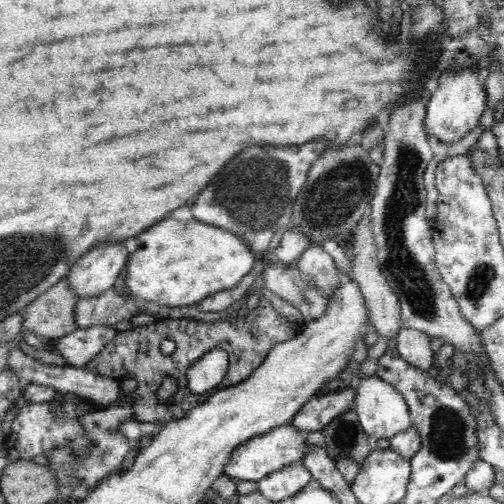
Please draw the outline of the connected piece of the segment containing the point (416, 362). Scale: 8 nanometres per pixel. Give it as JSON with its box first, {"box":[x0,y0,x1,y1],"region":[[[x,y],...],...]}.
{"box":[396,328,432,372],"region":[[[408,328],[408,330],[402,330],[398,336],[396,336],[396,344],[398,344],[398,350],[402,354],[404,360],[408,360],[414,368],[422,370],[422,372],[428,372],[432,364],[432,350],[430,350],[430,342],[432,338],[416,328]]]}

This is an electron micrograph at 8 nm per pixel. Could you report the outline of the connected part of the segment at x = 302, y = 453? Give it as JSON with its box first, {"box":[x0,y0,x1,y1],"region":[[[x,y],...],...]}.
{"box":[224,424,316,482],"region":[[[282,424],[274,430],[270,430],[268,434],[252,438],[250,442],[246,442],[238,450],[234,450],[234,454],[230,456],[230,464],[226,464],[224,476],[230,476],[238,482],[260,482],[268,474],[276,474],[278,470],[284,470],[294,464],[304,464],[306,458],[316,450],[314,444],[306,442],[306,436],[308,436],[306,430],[300,430],[292,424]]]}

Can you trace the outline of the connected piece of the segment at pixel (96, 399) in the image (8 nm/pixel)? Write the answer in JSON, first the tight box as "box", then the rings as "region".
{"box":[6,348,122,410],"region":[[[14,348],[10,352],[10,358],[8,358],[8,366],[6,368],[12,368],[22,384],[40,384],[40,386],[52,386],[60,396],[64,394],[74,394],[78,398],[86,398],[90,402],[94,402],[100,410],[106,410],[114,404],[118,404],[118,400],[122,398],[122,378],[114,378],[114,376],[106,376],[106,374],[96,374],[92,370],[88,370],[86,366],[84,368],[74,368],[74,366],[48,366],[44,362],[38,362],[36,358],[28,356],[26,352],[22,352],[20,348]]]}

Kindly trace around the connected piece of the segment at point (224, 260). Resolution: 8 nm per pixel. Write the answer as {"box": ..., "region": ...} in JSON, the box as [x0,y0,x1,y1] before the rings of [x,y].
{"box":[124,220,262,308],"region":[[[162,220],[136,236],[132,246],[134,252],[128,258],[124,288],[132,296],[140,296],[160,308],[198,306],[216,292],[236,288],[262,262],[262,256],[254,254],[234,232],[198,220]]]}

